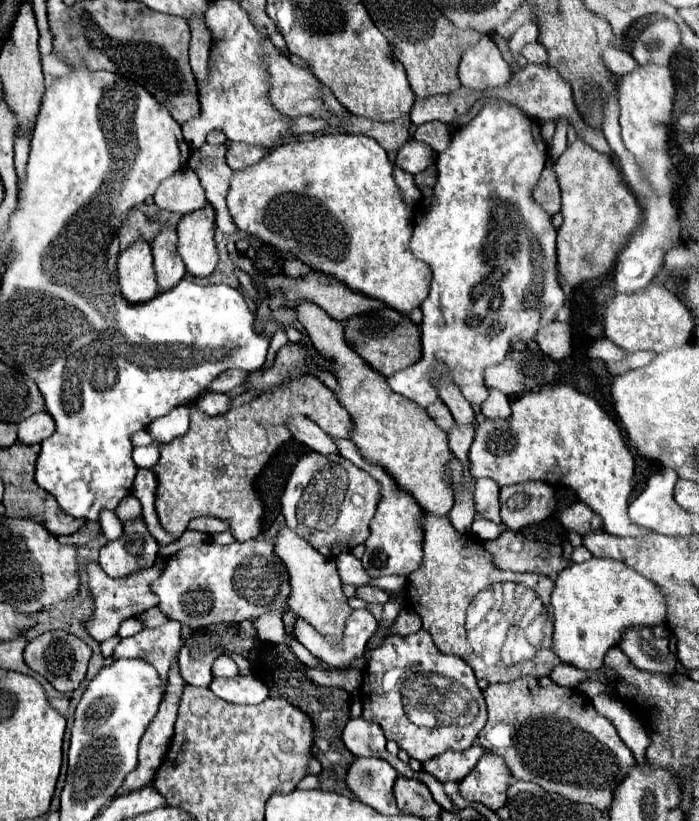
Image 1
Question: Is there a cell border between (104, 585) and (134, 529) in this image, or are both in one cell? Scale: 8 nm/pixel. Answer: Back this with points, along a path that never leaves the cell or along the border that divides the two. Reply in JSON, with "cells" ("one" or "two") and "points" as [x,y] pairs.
{"cells":"two","points":[[99,564],[113,578],[127,576],[127,574],[132,574],[142,569],[152,568],[154,564]]}

